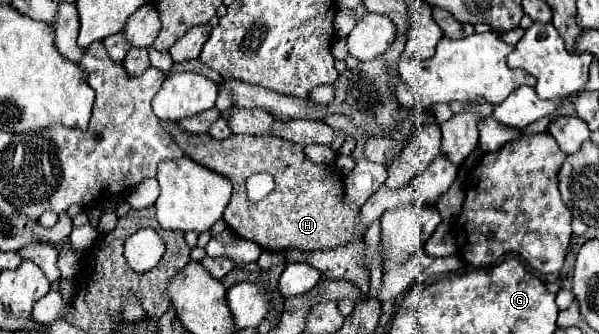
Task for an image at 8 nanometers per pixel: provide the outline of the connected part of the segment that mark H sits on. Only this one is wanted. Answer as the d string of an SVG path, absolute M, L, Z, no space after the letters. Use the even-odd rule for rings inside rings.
M162 121L170 131L176 145L200 165L212 171L228 175L234 185L232 199L224 211L224 221L228 227L244 239L256 241L268 251L318 251L344 245L358 237L364 237L358 213L360 209L352 205L344 195L344 175L330 165L318 165L304 155L304 147L278 137L254 137L254 135L230 135L226 139L214 139L208 133L194 135L182 131L178 121ZM254 173L270 173L276 181L274 191L258 203L246 197L246 179Z

